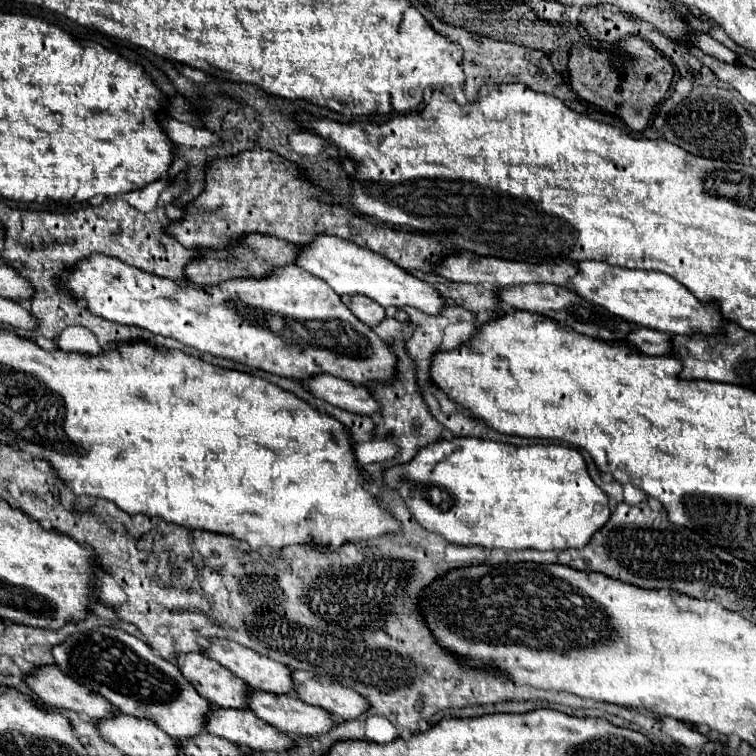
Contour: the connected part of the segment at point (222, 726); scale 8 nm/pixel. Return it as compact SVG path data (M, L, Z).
M214 706L206 722L206 730L234 744L260 752L288 752L296 746L294 738L262 722L252 710L224 710Z

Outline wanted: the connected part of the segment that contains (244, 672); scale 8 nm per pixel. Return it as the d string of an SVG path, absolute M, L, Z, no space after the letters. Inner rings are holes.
M224 638L210 640L206 656L220 662L224 668L234 672L238 678L242 678L256 690L274 692L274 694L294 694L290 668L238 642Z

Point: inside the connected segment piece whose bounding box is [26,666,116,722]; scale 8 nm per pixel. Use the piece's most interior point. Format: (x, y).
(56, 689)

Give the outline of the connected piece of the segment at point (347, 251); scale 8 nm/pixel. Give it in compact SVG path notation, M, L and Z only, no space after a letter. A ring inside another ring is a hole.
M318 236L312 244L300 246L300 256L296 264L302 270L322 278L338 294L366 294L368 298L376 300L384 308L412 306L430 316L438 316L446 308L446 300L440 296L436 286L408 274L404 268L396 266L384 254L372 252L370 248L358 246L354 242L346 242L336 236Z

